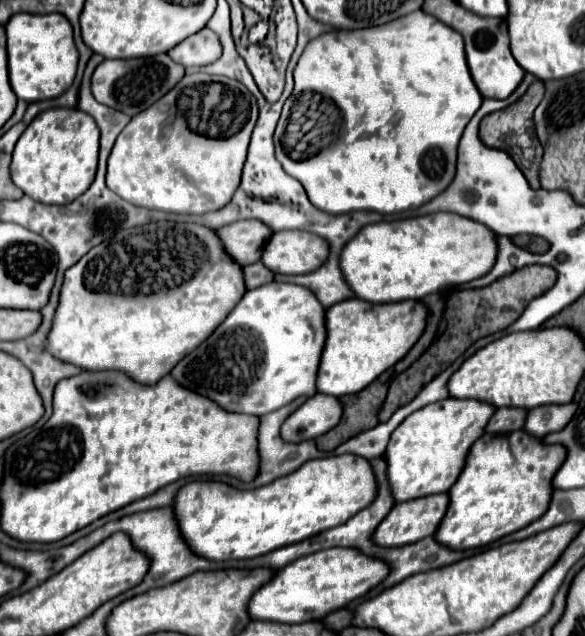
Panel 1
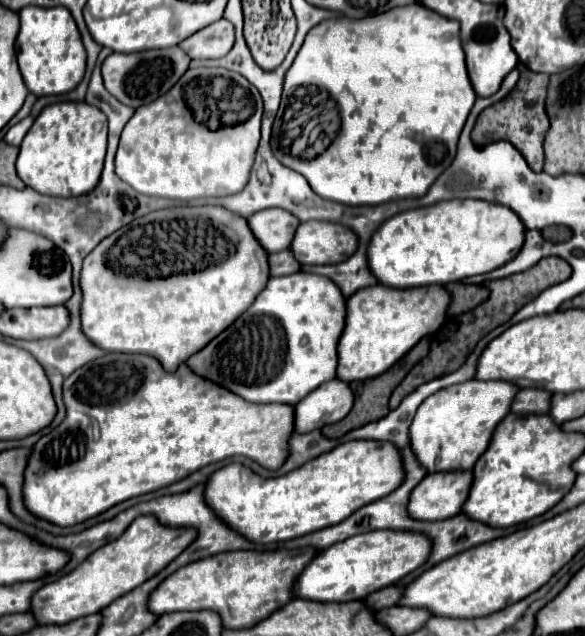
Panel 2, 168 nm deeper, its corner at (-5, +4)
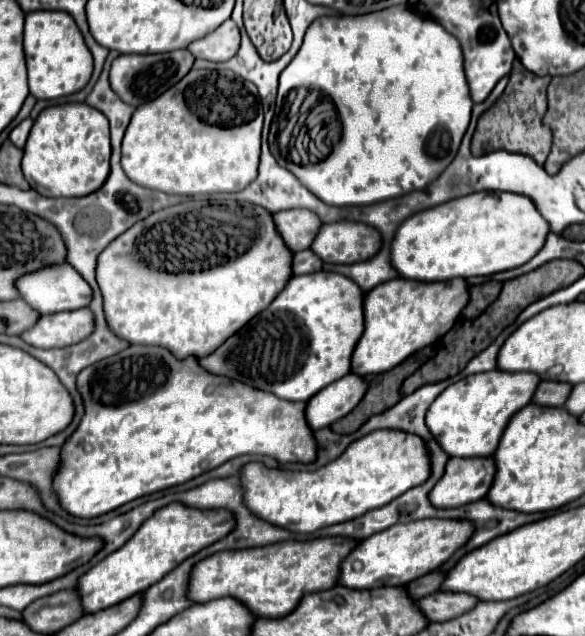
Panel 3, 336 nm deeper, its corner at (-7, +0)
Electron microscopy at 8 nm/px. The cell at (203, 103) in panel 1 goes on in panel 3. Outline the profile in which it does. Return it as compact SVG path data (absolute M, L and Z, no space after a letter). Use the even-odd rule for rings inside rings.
M190 70L170 92L140 104L122 140L126 176L166 194L238 192L258 174L262 102L254 84L230 70Z

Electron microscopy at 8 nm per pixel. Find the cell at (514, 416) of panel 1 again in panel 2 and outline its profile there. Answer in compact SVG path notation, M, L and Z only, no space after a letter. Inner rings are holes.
M528 388L514 396L510 412L512 414L548 414L548 408L550 408L550 392Z

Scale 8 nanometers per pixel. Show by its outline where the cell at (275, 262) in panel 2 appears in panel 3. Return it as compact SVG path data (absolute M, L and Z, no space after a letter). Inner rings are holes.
M302 250L294 254L294 274L310 274L322 270L322 260L312 250Z

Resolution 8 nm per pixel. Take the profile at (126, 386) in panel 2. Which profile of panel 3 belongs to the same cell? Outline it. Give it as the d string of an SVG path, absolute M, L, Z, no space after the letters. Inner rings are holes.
M142 344L128 346L120 354L104 358L104 360L84 368L78 374L78 390L82 394L86 412L84 412L84 418L82 418L78 430L62 446L62 462L60 462L58 474L54 478L54 490L56 490L62 506L72 516L78 516L78 518L96 518L96 516L106 514L106 512L110 512L110 510L114 510L114 508L118 508L118 506L122 506L130 500L136 500L140 496L146 496L146 494L188 482L188 480L192 480L192 478L196 478L196 476L200 476L200 474L204 474L212 468L218 468L224 462L228 462L236 456L242 456L242 454L266 454L266 456L272 456L280 462L314 462L316 460L318 444L314 440L314 452L312 452L312 430L308 428L308 422L306 422L306 416L304 416L306 404L294 404L294 402L278 400L278 396L274 396L272 392L258 392L258 388L250 388L244 382L230 380L230 378L224 378L224 376L214 376L212 372L206 372L206 368L202 368L194 356L178 360L166 348L142 346Z

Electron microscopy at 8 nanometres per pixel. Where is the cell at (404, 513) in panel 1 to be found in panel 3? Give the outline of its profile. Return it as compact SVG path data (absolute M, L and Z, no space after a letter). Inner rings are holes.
M494 458L448 460L444 476L430 492L430 502L438 508L456 508L486 496L494 480Z

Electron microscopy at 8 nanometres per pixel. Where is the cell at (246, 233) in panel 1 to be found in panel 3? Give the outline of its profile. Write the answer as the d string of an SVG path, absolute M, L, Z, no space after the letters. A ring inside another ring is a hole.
M304 208L276 212L274 222L292 252L310 248L310 244L314 242L314 236L322 226L322 220L314 212Z

